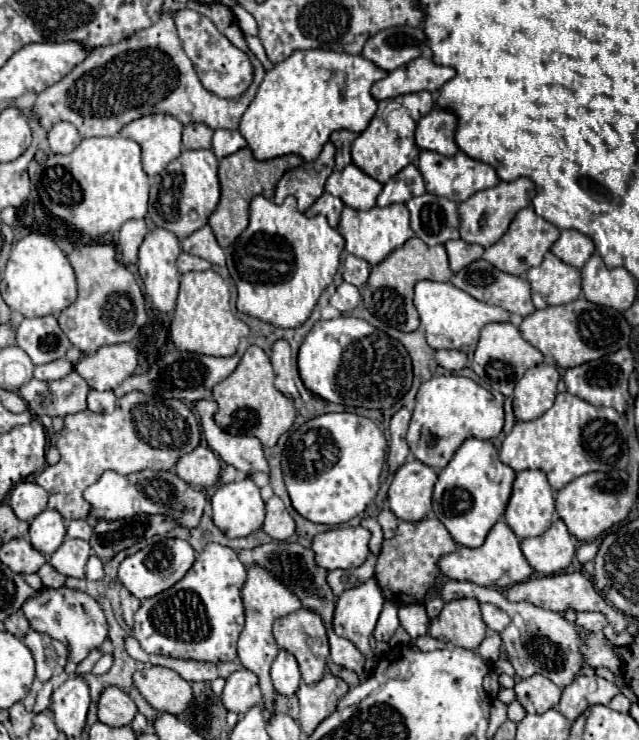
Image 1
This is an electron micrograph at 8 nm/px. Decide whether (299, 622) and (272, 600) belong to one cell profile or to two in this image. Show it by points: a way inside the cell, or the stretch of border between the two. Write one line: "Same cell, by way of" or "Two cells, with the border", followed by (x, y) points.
Two cells, with the border (280, 649), (273, 634), (274, 623), (279, 618), (294, 614), (302, 607)

